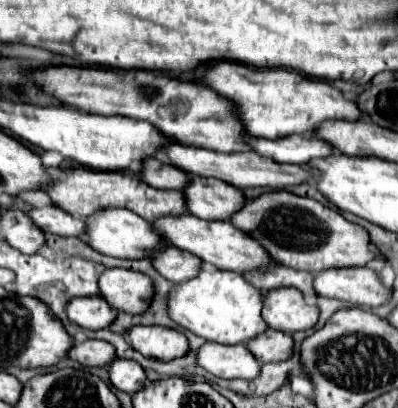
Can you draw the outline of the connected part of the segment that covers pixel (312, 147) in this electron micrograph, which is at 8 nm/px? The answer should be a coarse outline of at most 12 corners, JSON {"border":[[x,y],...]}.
{"border":[[246,136],[250,150],[280,164],[308,164],[332,154],[316,136]]}

